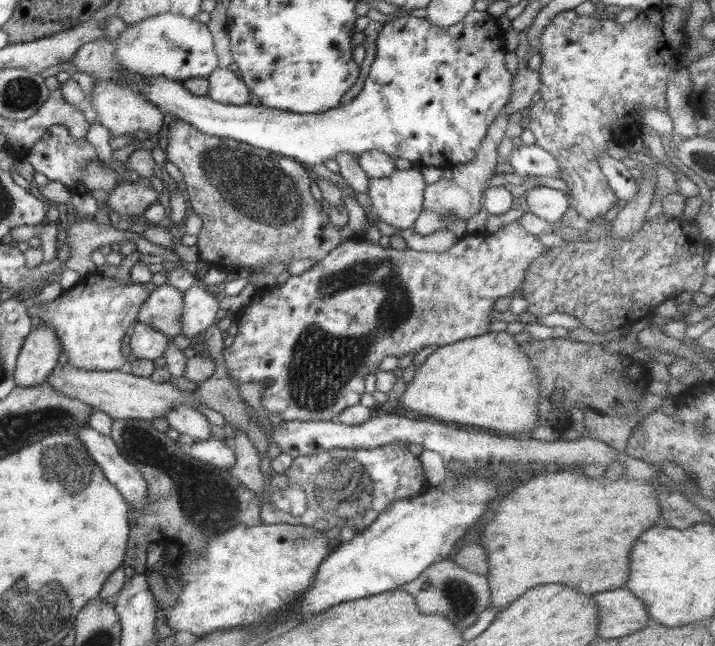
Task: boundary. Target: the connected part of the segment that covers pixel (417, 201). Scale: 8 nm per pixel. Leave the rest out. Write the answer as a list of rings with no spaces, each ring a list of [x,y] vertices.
[[[415,164],[403,170],[395,169],[387,178],[369,178],[367,194],[377,218],[400,230],[412,228],[415,219],[423,211],[425,187],[420,166]]]

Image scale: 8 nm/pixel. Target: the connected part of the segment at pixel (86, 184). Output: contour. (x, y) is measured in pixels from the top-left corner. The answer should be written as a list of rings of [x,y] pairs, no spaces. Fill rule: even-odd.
[[[60,125],[51,126],[39,141],[35,142],[31,149],[22,154],[22,157],[31,164],[34,172],[40,172],[43,176],[46,176],[49,181],[59,182],[66,186],[71,192],[79,192],[84,194],[87,192],[93,192],[98,197],[104,197],[113,190],[119,183],[115,179],[114,171],[109,167],[105,168],[104,164],[98,159],[95,149],[89,146],[89,142],[85,142],[85,139],[77,140],[77,138],[71,138],[67,130]]]

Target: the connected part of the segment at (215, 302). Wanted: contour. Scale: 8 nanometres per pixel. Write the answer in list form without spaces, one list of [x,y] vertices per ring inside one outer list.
[[[199,281],[192,284],[182,293],[180,333],[183,336],[195,337],[207,330],[214,324],[220,301],[215,294],[207,294],[204,285]]]

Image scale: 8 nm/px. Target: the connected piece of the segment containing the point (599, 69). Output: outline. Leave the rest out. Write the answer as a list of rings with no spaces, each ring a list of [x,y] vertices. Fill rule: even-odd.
[[[657,4],[649,9],[642,9],[637,16],[625,24],[620,24],[610,19],[601,19],[597,15],[585,16],[577,15],[573,10],[566,10],[558,12],[552,16],[552,19],[542,28],[542,31],[538,34],[538,54],[541,57],[541,66],[539,66],[539,100],[533,104],[533,106],[527,108],[529,126],[527,129],[533,133],[535,143],[537,147],[548,152],[558,164],[558,171],[555,174],[555,178],[563,180],[563,184],[567,186],[569,190],[569,197],[567,197],[567,205],[571,207],[580,218],[585,219],[587,222],[595,220],[596,217],[603,216],[613,204],[617,203],[617,196],[609,188],[603,173],[600,171],[600,167],[597,164],[596,156],[606,152],[606,146],[609,142],[624,144],[630,143],[634,138],[639,136],[639,126],[641,126],[641,118],[644,112],[655,109],[661,111],[667,111],[666,102],[666,80],[667,74],[671,70],[676,71],[679,69],[678,49],[681,44],[686,40],[683,26],[685,22],[681,21],[681,16],[689,16],[689,4],[686,7],[678,8],[670,5]]]

